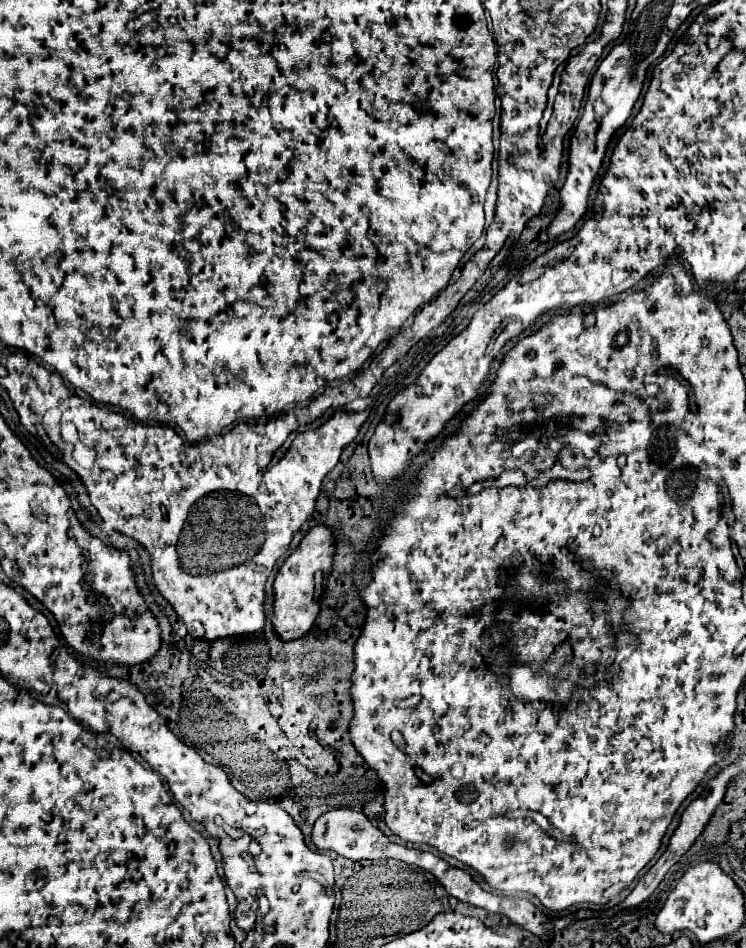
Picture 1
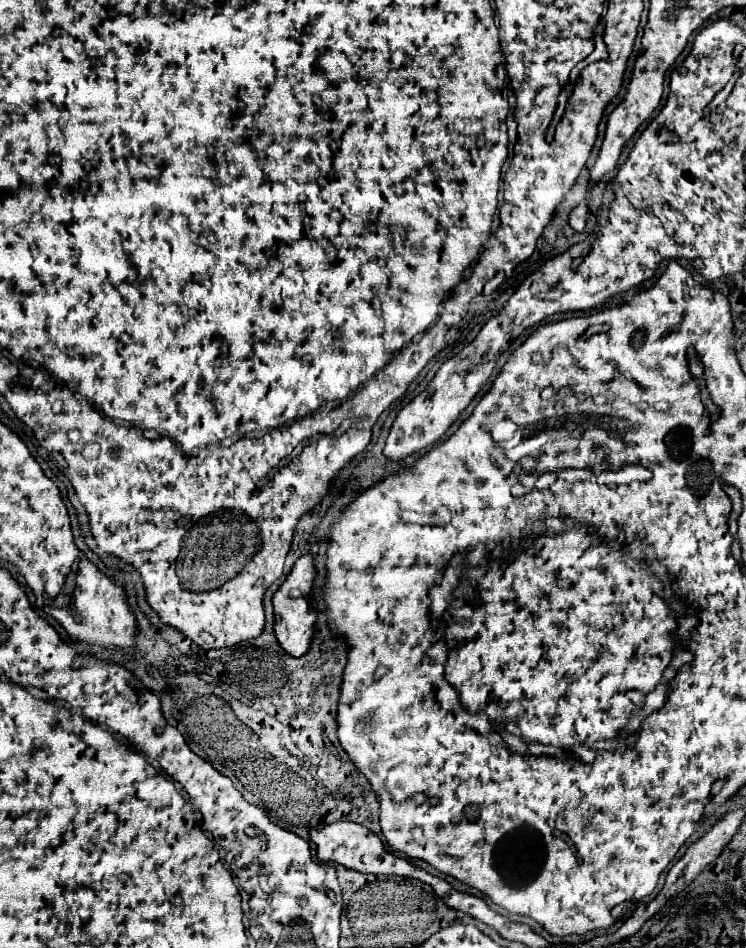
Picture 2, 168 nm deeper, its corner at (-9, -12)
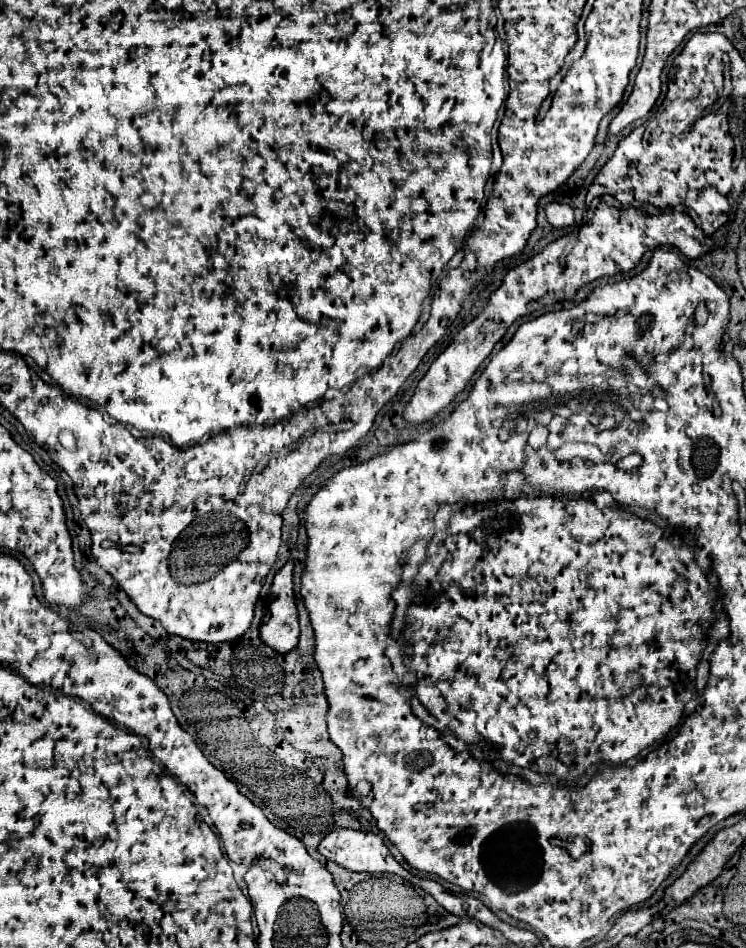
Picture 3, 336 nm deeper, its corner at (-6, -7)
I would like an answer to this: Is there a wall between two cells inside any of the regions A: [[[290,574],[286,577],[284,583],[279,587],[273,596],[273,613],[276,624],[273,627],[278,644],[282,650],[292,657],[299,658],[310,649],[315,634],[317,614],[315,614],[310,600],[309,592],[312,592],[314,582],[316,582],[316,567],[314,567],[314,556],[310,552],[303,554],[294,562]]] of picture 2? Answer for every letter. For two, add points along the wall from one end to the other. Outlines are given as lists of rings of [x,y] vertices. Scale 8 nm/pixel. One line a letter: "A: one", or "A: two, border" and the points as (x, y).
A: one

